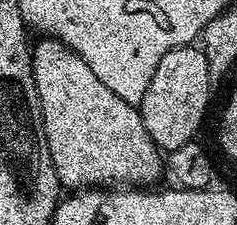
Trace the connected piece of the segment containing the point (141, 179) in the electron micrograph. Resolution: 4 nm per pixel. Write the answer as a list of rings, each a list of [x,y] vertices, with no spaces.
[[[42,37],[33,44],[34,80],[40,97],[40,113],[48,141],[48,153],[56,169],[56,177],[63,188],[102,189],[107,185],[154,185],[164,175],[164,155],[154,144],[148,129],[144,129],[142,112],[135,104],[116,97],[92,69],[69,47],[54,37]]]

